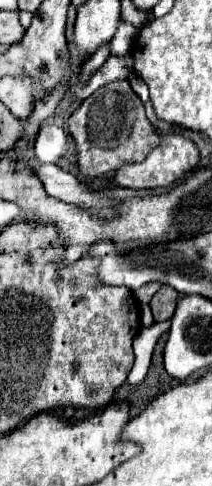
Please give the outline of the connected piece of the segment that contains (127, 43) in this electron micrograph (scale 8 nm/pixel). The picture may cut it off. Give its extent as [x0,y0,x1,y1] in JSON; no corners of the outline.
[111,20,137,56]

